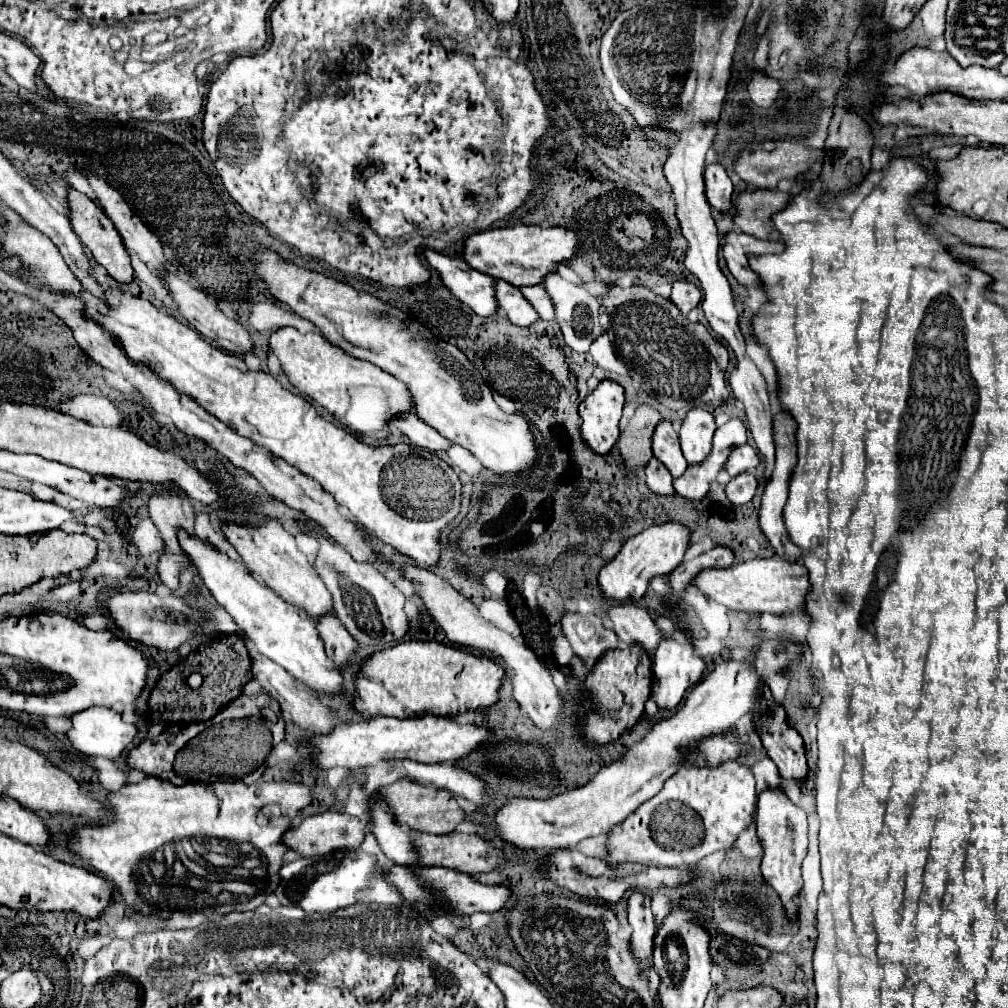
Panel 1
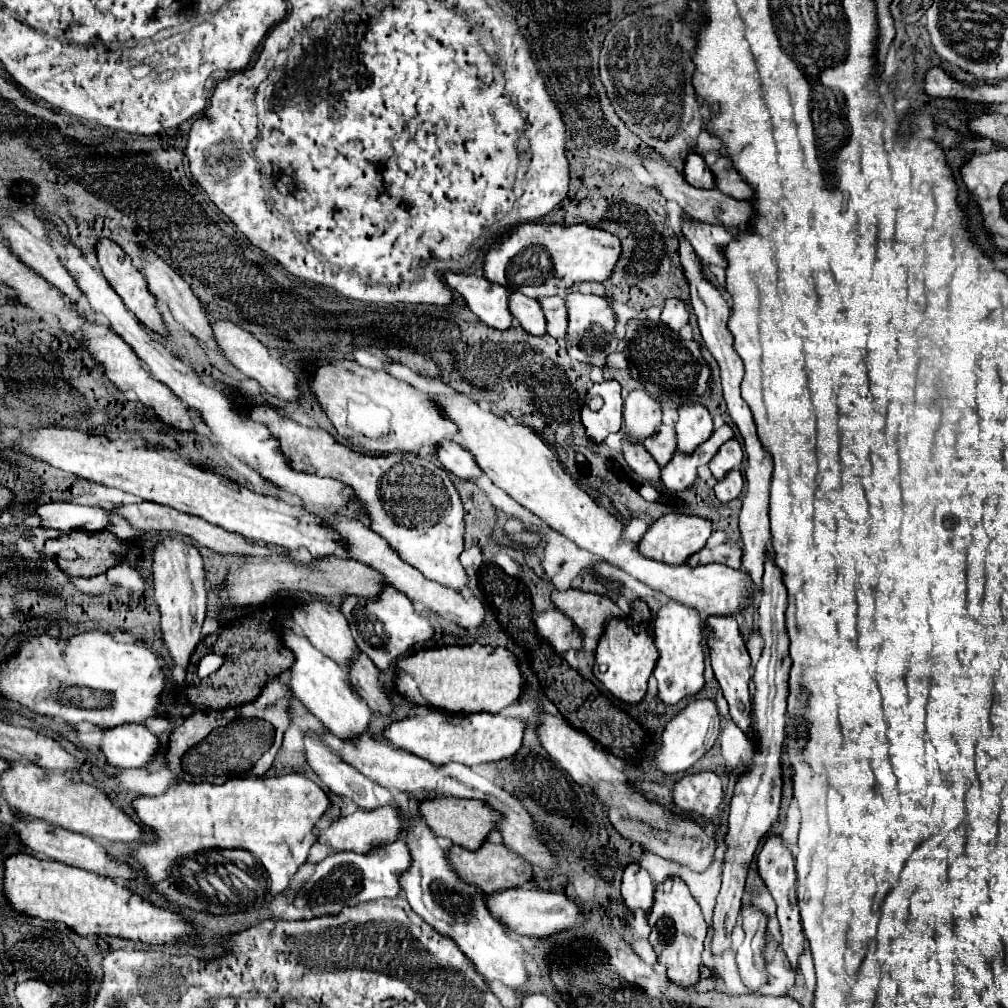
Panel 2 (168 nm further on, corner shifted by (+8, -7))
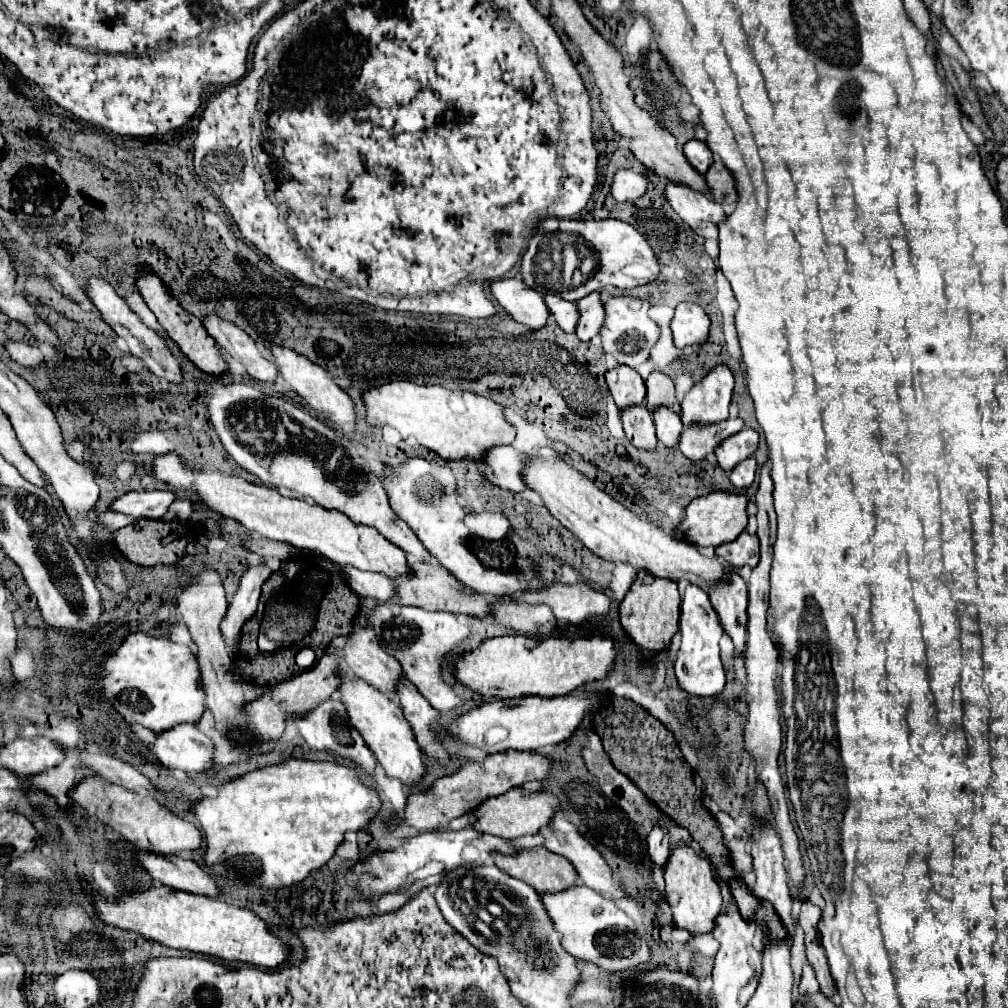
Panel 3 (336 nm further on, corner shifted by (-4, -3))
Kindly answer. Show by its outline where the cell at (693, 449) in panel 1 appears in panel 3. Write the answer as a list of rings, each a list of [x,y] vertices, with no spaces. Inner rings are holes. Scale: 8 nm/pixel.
[[[726,365],[712,367],[708,375],[686,393],[682,401],[682,423],[720,423],[728,419],[732,389],[732,371]]]

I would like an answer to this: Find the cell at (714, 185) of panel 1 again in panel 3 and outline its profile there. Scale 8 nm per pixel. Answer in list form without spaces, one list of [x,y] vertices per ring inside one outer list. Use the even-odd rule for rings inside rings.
[[[690,139],[684,143],[684,155],[688,159],[688,163],[700,173],[704,175],[708,171],[708,167],[712,165],[712,151],[708,149],[708,145],[704,141],[698,139]]]

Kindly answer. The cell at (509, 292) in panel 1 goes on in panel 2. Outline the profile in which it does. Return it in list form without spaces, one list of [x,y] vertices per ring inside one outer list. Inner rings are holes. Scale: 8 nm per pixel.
[[[510,291],[508,295],[510,295],[508,309],[512,311],[512,317],[518,321],[518,325],[532,335],[544,335],[546,321],[544,321],[544,313],[542,313],[538,301],[524,297],[518,291]]]

